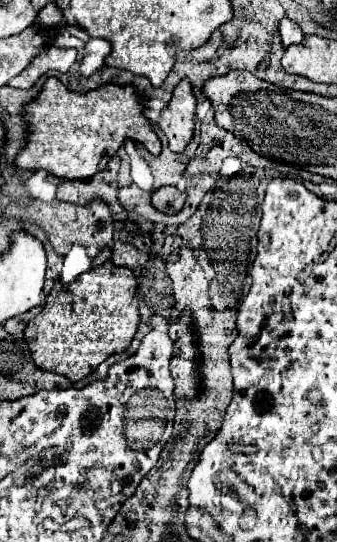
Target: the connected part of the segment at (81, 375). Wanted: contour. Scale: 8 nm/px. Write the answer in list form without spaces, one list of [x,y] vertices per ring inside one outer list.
[[[107,261],[77,277],[75,289],[55,283],[47,295],[43,311],[29,321],[25,341],[39,369],[65,375],[71,381],[81,381],[91,375],[109,355],[123,353],[139,325],[137,279],[125,269]]]

